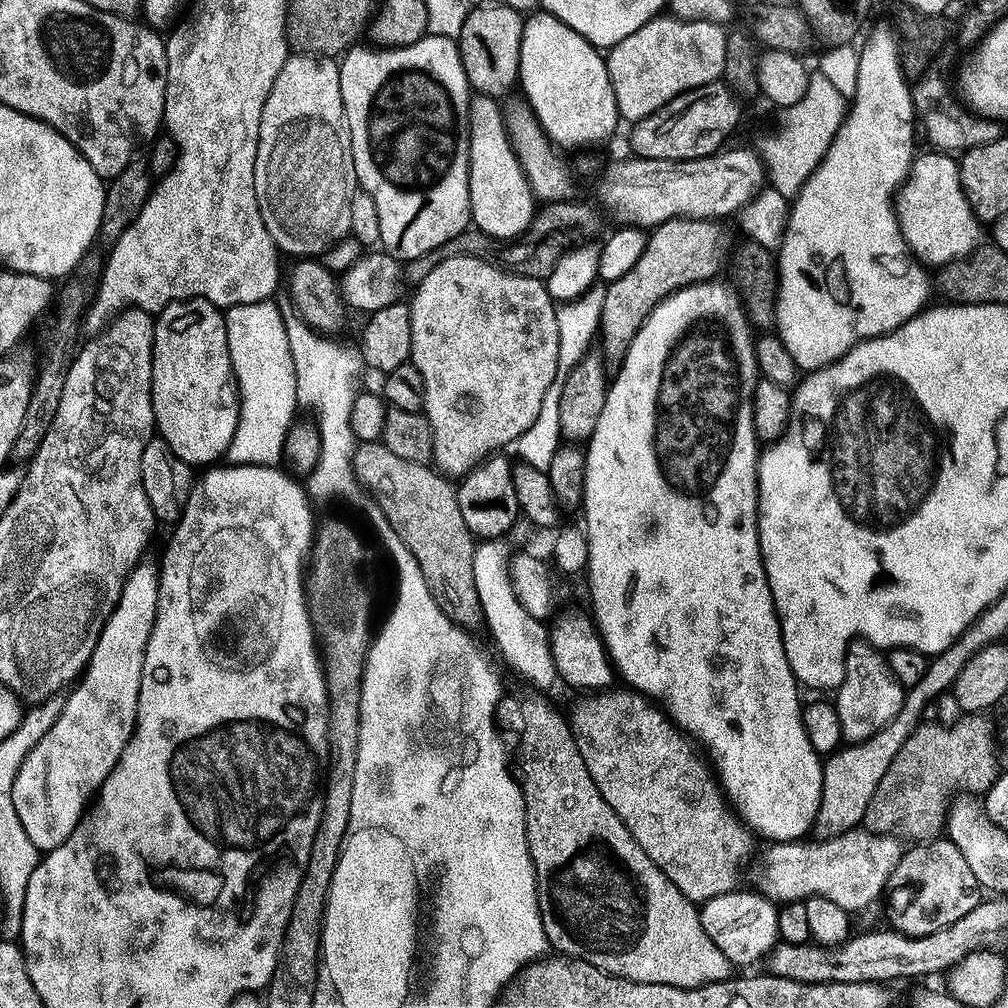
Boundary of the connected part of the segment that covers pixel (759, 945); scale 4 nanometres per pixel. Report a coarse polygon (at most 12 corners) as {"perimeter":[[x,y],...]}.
{"perimeter":[[727,892],[699,907],[703,930],[737,967],[779,941],[777,905]]}

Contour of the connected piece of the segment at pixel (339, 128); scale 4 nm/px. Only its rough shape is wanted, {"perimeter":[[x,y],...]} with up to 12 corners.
{"perimeter":[[289,55],[262,106],[254,194],[281,253],[350,235],[340,66]]}

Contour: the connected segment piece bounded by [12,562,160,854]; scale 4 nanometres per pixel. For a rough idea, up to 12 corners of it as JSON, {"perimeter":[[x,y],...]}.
{"perimeter":[[137,564],[54,726],[12,778],[41,854],[136,728],[157,565]]}

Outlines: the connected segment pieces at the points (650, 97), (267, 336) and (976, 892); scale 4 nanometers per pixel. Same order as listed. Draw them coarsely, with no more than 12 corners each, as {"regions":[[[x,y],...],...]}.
{"regions":[[[661,14],[607,49],[620,120],[723,77],[727,36]],[[224,312],[240,390],[233,464],[281,463],[298,413],[283,315]],[[951,840],[913,843],[886,889],[889,925],[934,934],[982,903]]]}

